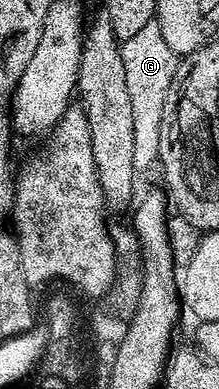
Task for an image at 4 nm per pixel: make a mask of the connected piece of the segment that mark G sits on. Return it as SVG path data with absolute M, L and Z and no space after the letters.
M158 20L149 24L122 42L122 61L125 64L125 79L133 108L133 165L136 172L143 173L158 162L160 151L161 117L164 116L165 101L176 75L179 57L169 48L161 34Z

